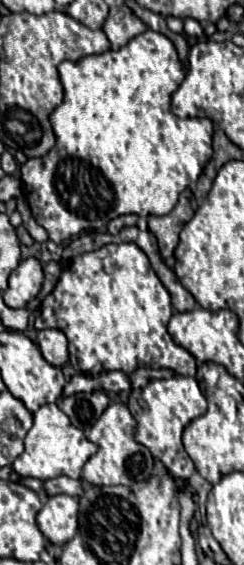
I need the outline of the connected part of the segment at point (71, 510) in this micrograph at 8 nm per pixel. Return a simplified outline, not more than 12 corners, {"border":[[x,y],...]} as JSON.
{"border":[[53,495],[37,513],[41,533],[63,545],[77,533],[79,501]]}

